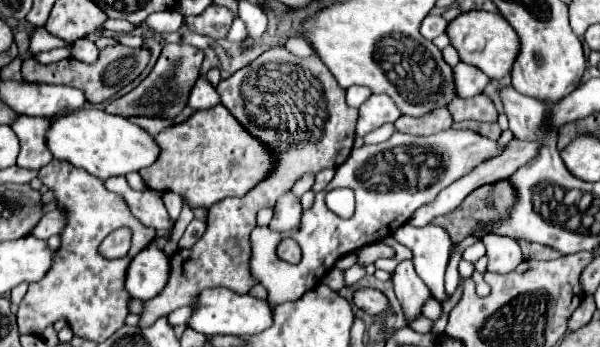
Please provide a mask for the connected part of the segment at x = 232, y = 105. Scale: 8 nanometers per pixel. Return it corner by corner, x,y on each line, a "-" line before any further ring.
272,46
266,52
262,52
254,62
234,72
228,80
222,80
216,86
216,92
220,94
220,102
228,108
228,112
244,126
244,130
254,136
258,142
268,144
268,150
274,158
274,168
266,174
264,180
260,180
248,194
240,198
228,198
220,200
220,204
212,204
208,208
208,220
206,220
206,232
188,250
176,250
170,258
170,278
164,290
154,296
152,300
144,302
144,310
140,314
140,328
148,328
158,318
168,316
172,310
192,304
198,292
206,288
230,288
238,294
248,294
252,286
258,284
258,280
250,272
250,258
252,258
252,244
250,244
250,232
256,228
256,214
264,206
274,206
274,202
294,186
294,182
306,174
306,172
320,172
320,168
338,168
344,164
344,160
350,156
354,136
356,136
356,120
358,110
350,108
344,100
346,90
332,80
332,74
316,56
298,58
292,56
282,46

